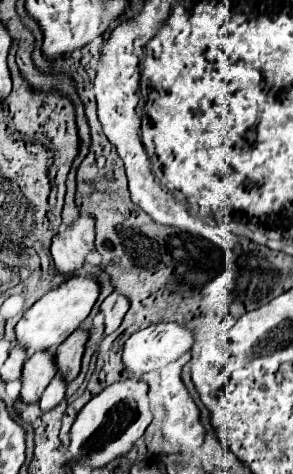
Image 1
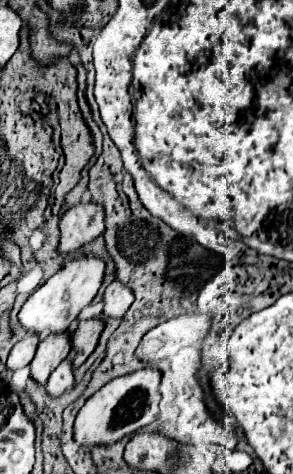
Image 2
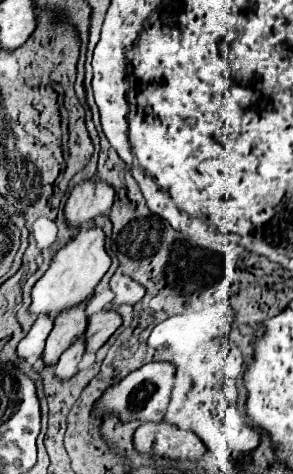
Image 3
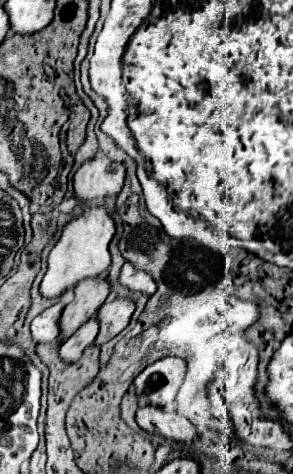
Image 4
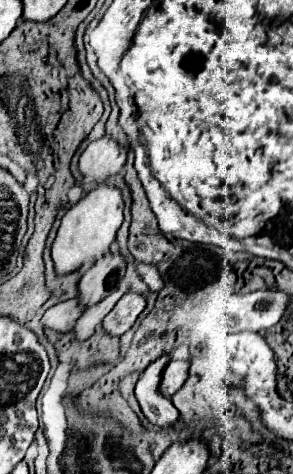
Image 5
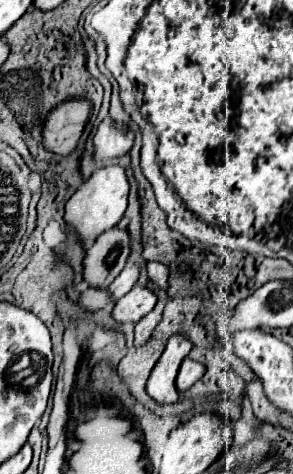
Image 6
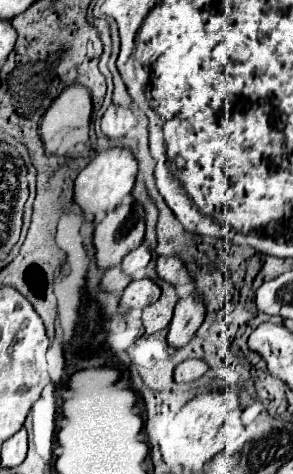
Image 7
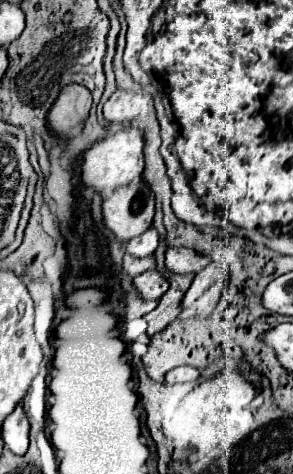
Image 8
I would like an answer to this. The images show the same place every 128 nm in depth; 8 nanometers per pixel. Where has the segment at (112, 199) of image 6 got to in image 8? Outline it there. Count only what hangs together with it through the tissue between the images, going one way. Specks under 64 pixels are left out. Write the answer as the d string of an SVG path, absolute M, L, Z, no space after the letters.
M122 128L120 132L106 136L98 140L92 148L84 152L84 164L82 164L82 182L102 194L106 198L112 188L128 184L134 176L138 176L144 170L144 136L138 128Z

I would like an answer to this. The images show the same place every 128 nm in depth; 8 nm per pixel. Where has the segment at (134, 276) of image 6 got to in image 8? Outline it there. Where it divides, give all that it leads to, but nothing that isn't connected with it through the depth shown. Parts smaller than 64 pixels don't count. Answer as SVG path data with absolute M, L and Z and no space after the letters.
M148 228L142 236L138 238L132 238L128 244L126 244L126 250L134 256L148 256L148 254L154 254L156 246L158 246L158 232L156 228Z

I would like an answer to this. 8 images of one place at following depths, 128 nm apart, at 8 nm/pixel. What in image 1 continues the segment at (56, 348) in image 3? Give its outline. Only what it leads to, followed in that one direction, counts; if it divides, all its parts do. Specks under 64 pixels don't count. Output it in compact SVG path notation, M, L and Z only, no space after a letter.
M34 352L22 370L22 400L24 402L38 402L44 388L50 384L52 376L58 372L54 362L54 352Z

